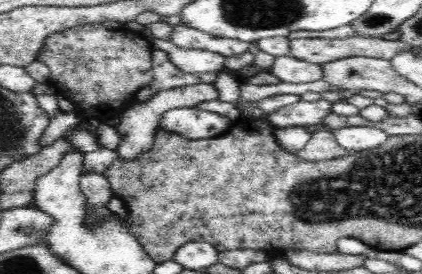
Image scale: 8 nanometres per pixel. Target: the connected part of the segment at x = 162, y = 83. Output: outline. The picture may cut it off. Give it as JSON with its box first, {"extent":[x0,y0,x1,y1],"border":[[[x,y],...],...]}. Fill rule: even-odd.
{"extent":[136,50,219,100],"border":[[[153,50],[153,80],[149,86],[145,86],[136,93],[138,100],[146,99],[147,93],[159,92],[187,84],[214,84],[219,72],[207,72],[203,74],[188,74],[178,70],[171,58],[163,50]]]}

